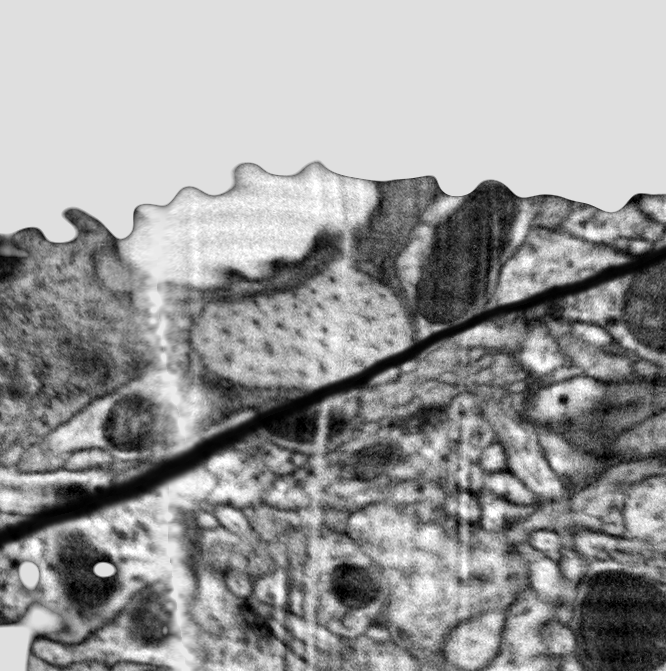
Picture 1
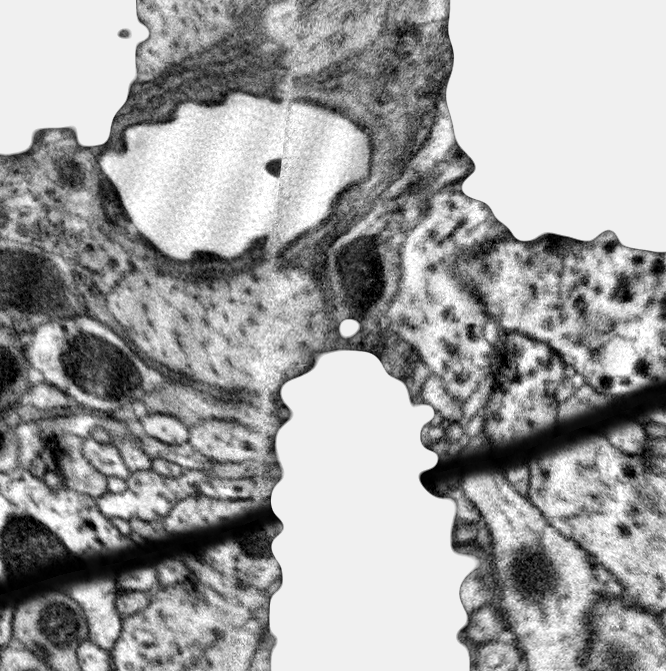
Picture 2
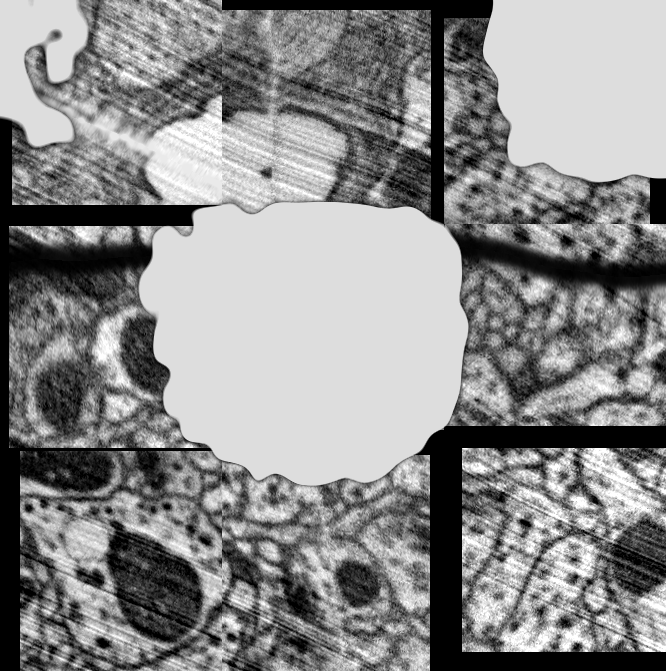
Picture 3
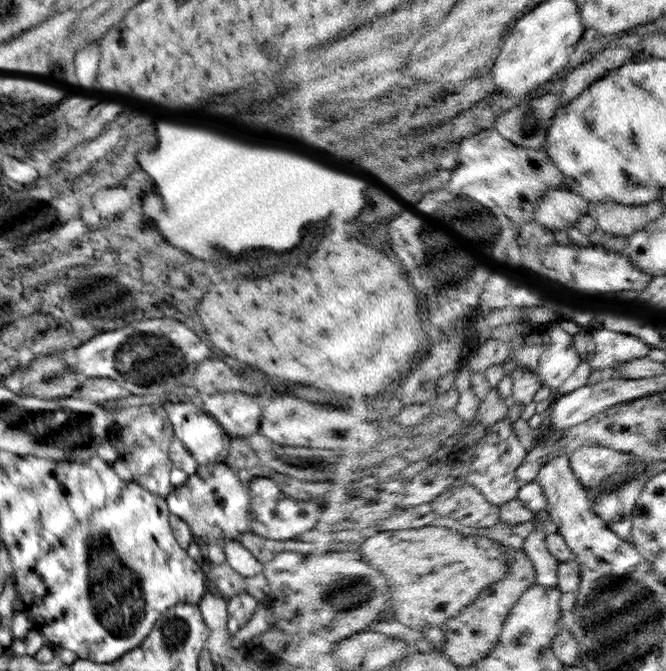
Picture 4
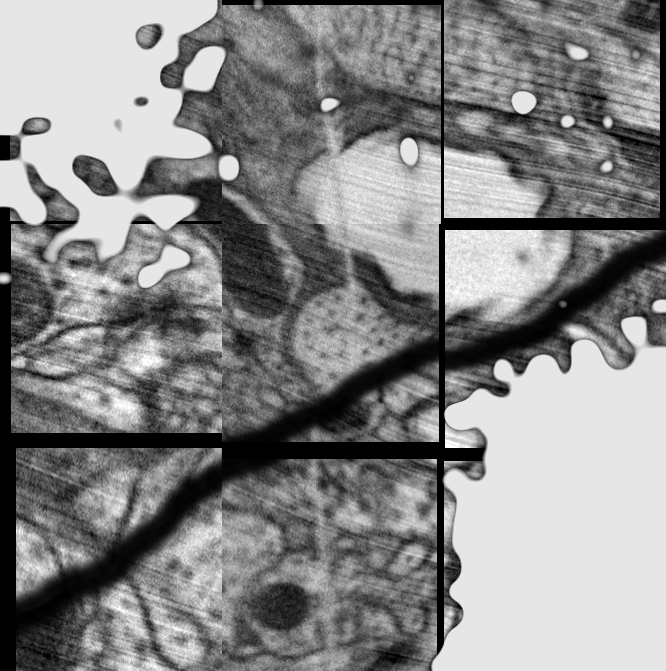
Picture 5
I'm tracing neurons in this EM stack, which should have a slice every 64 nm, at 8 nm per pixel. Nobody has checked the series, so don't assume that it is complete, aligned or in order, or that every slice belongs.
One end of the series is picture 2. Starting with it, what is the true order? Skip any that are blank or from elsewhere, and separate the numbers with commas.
2, 3, 4, 5, 1

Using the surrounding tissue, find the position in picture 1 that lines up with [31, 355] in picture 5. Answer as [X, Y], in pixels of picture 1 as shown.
[633, 360]

